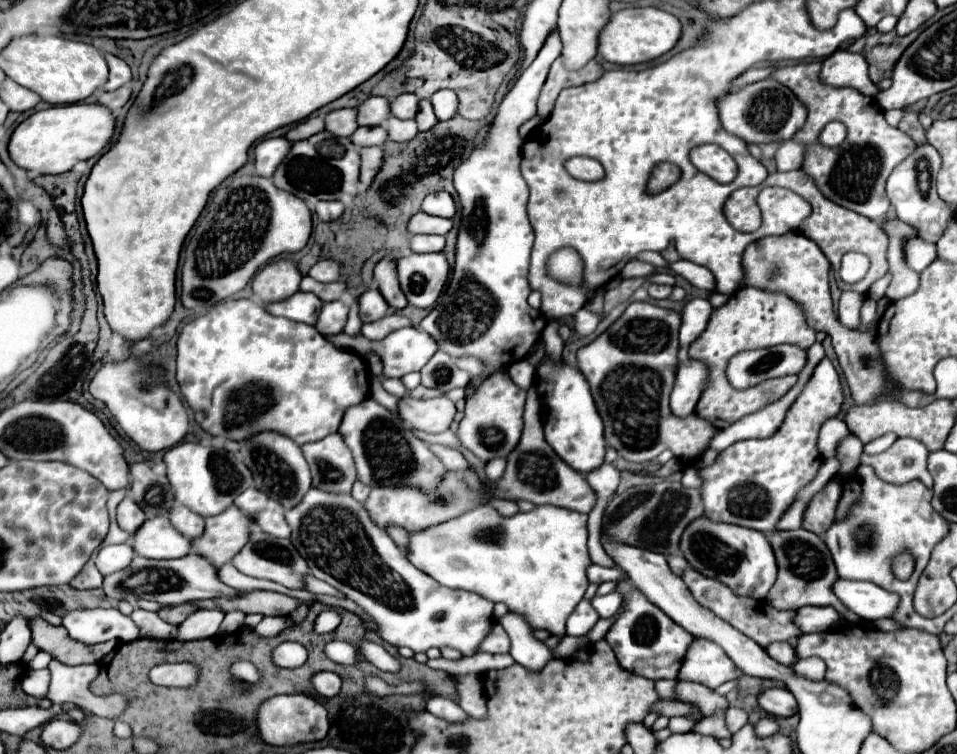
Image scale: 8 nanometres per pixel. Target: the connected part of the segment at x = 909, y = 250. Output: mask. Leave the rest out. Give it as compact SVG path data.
M918 238L904 242L904 258L911 269L921 273L936 259L936 246Z

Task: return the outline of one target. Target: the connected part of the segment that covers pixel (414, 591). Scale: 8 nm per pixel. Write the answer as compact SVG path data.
M310 488L304 496L304 500L286 512L286 520L292 528L292 542L296 550L306 558L312 576L318 580L328 582L346 598L354 600L368 616L372 616L378 624L378 634L382 640L390 642L392 646L408 646L414 652L426 652L428 648L456 648L464 656L476 654L478 644L486 638L486 634L492 630L492 608L494 602L468 592L468 590L456 590L446 588L428 574L422 574L422 570L414 568L412 562L406 558L406 554L394 544L394 540L378 528L364 506L356 502L352 496L346 494L328 494L316 488Z

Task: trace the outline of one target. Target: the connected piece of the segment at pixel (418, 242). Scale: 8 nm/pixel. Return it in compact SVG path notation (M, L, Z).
M412 236L412 252L440 252L444 248L444 236Z

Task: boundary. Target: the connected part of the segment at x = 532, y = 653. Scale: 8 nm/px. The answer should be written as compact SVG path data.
M508 612L500 618L500 624L510 636L510 656L530 672L538 672L552 660L552 652L532 636L532 628L518 614Z

